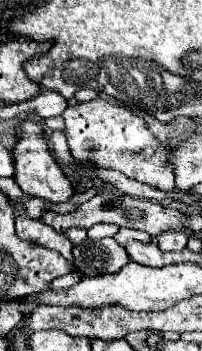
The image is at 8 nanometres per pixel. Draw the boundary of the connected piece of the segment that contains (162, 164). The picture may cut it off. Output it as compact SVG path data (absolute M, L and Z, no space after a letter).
M92 99L86 103L70 105L64 113L64 129L68 147L74 159L92 161L96 167L114 169L126 177L152 185L162 191L174 189L174 167L170 153L184 145L186 139L170 139L162 143L152 135L146 121L122 105L114 105L104 99Z

